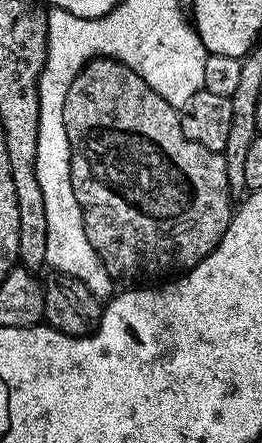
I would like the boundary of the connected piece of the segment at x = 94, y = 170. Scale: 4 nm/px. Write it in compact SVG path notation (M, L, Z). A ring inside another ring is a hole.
M95 58L88 62L85 67L79 72L79 76L75 76L75 80L71 84L71 88L67 88L67 104L63 104L63 124L67 124L67 140L71 144L71 184L75 188L75 200L79 200L79 208L83 212L83 224L87 232L87 240L91 240L91 248L95 248L95 252L103 260L103 264L107 268L107 272L114 280L125 281L125 284L141 284L144 278L157 278L153 280L165 280L170 276L180 276L198 266L212 250L221 242L221 237L227 232L229 227L229 219L235 213L235 198L229 192L227 184L227 164L225 163L224 153L208 150L203 148L203 144L195 144L195 140L191 140L183 132L181 127L181 115L178 107L167 104L167 100L163 100L163 96L159 96L159 92L155 92L147 84L147 80L143 80L143 76L135 76L135 72L131 72L131 68L127 68L122 62L117 62L114 58Z

